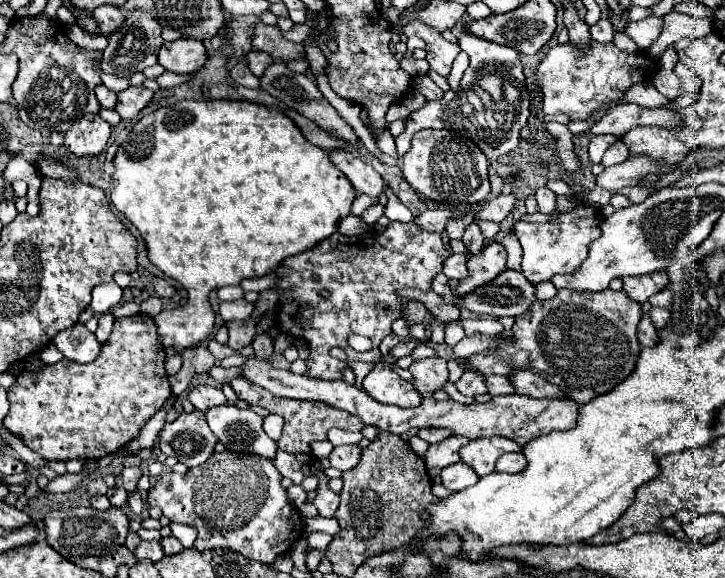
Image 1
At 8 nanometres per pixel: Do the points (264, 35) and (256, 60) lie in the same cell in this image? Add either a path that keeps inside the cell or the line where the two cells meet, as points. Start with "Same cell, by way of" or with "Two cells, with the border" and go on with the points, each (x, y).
Two cells, with the border (253, 48), (259, 51), (269, 53), (269, 55), (271, 55), (271, 57), (274, 59), (274, 62)

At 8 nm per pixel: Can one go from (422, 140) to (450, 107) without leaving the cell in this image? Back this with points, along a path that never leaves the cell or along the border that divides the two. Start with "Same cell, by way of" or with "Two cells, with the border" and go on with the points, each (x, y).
Two cells, with the border (401, 157), (408, 153), (412, 136), (417, 131), (441, 129), (452, 129), (452, 132), (459, 132), (461, 135), (468, 137), (484, 153)

